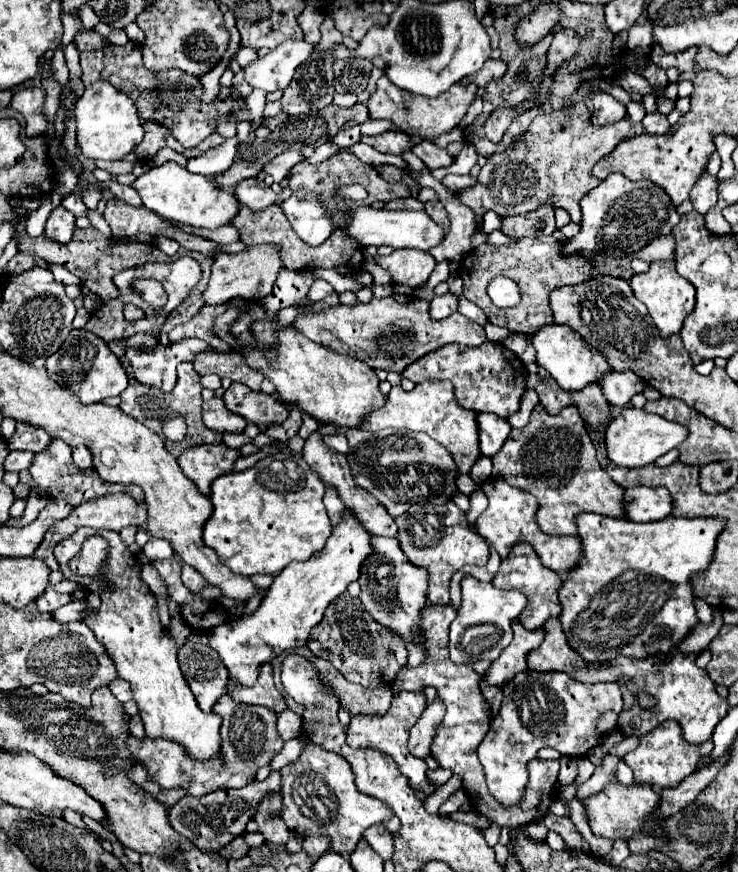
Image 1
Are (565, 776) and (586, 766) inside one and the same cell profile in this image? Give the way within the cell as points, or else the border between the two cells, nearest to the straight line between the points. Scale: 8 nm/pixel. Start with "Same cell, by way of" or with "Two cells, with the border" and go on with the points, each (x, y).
Two cells, with the border (575, 782), (577, 772), (579, 772), (579, 766), (577, 766), (577, 760), (579, 759), (579, 757)

